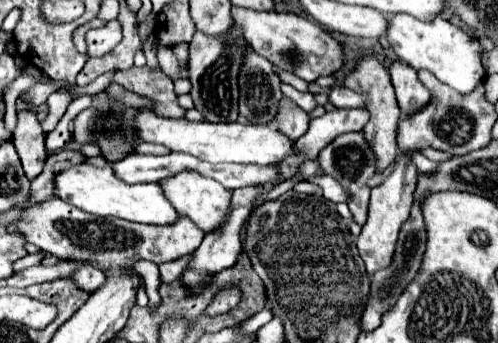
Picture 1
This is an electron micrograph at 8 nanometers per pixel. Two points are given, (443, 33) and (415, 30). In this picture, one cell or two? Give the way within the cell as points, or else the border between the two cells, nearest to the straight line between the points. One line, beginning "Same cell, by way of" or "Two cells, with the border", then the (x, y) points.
Same cell, by way of (429, 32)

